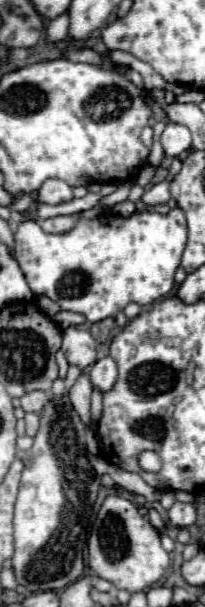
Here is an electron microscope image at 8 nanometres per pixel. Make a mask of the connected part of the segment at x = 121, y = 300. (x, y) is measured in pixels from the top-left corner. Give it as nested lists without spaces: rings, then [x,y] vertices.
[[[172,209],[166,215],[136,211],[130,217],[104,215],[102,219],[78,219],[74,229],[64,235],[48,235],[36,221],[28,219],[20,223],[16,231],[16,261],[34,295],[46,295],[64,311],[82,313],[90,323],[96,323],[106,317],[114,317],[132,301],[152,305],[160,297],[168,295],[174,287],[174,271],[180,265],[184,245],[186,217],[182,215],[182,209]]]

